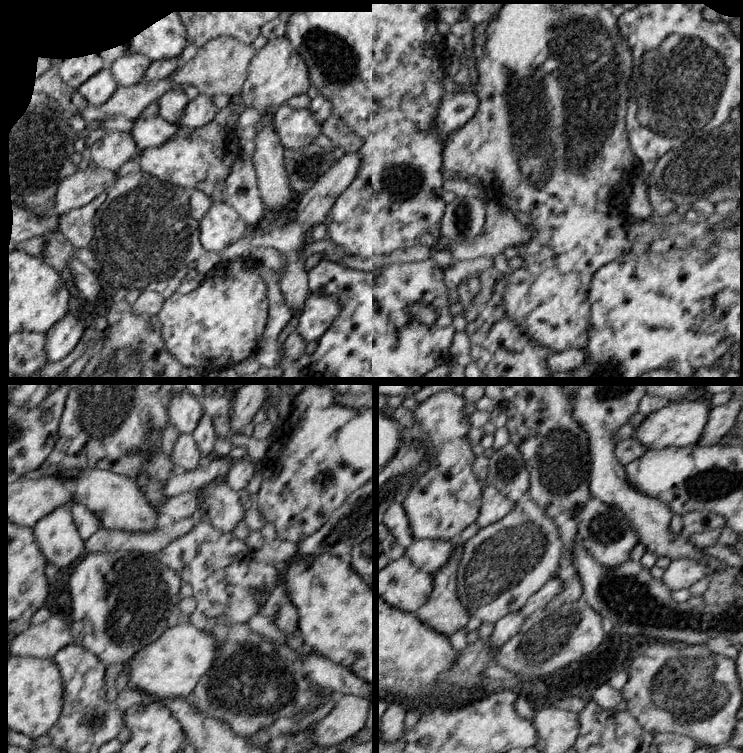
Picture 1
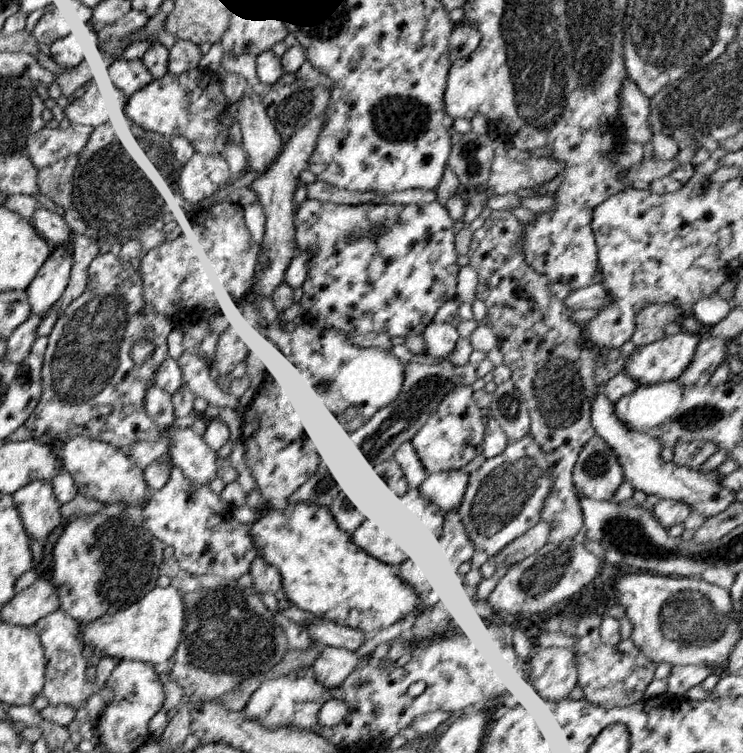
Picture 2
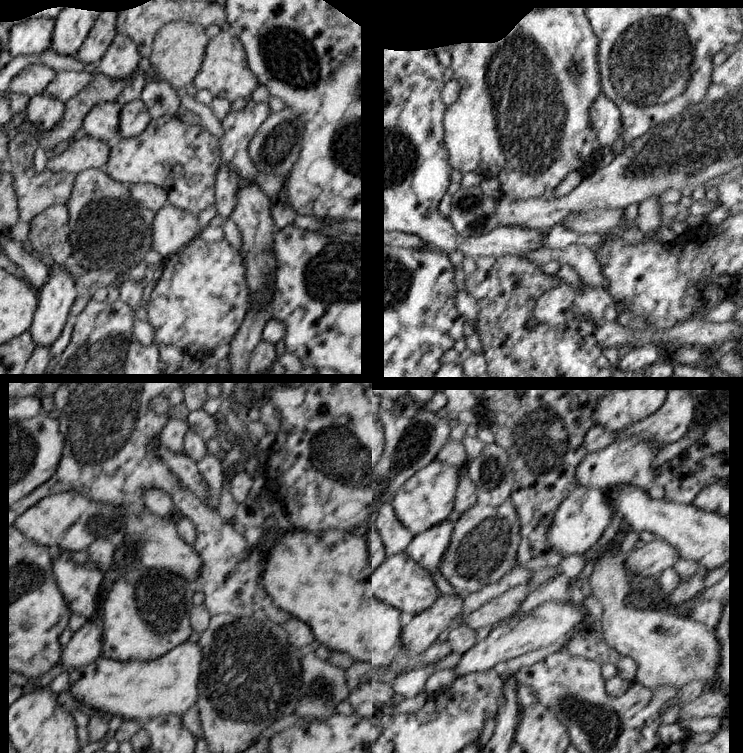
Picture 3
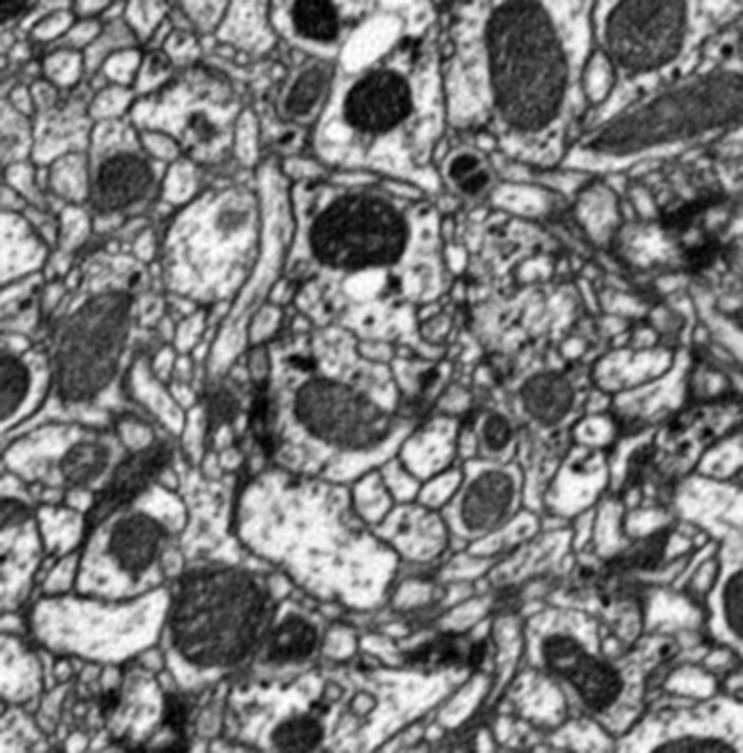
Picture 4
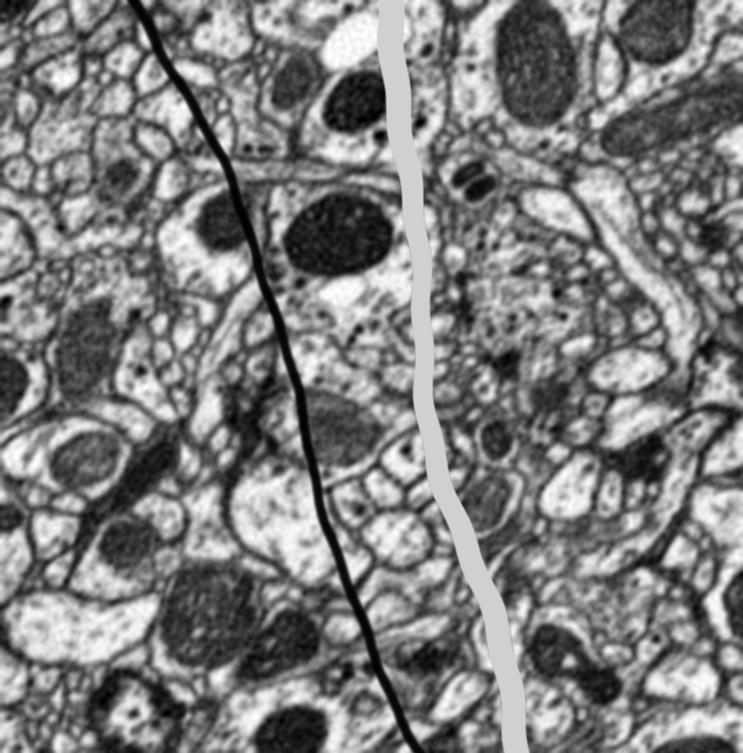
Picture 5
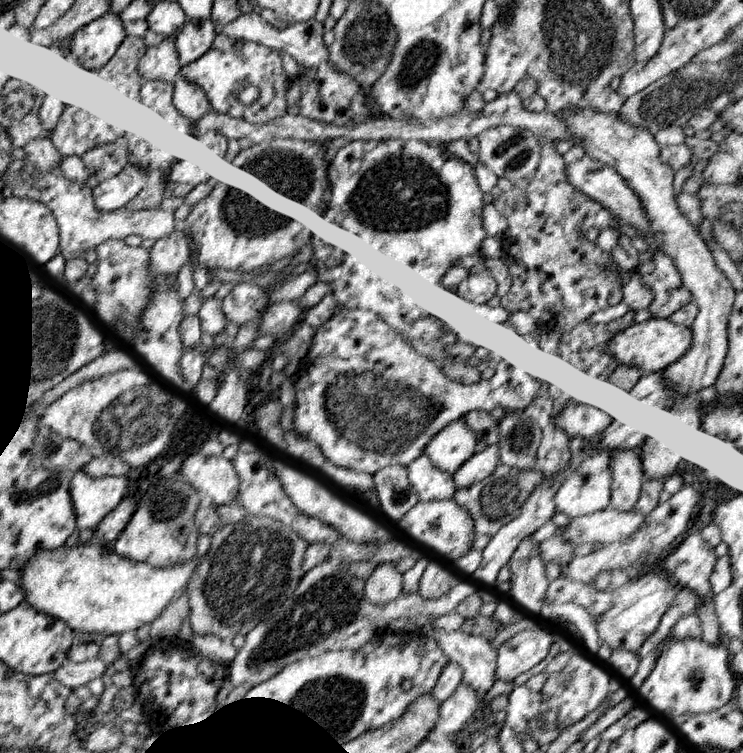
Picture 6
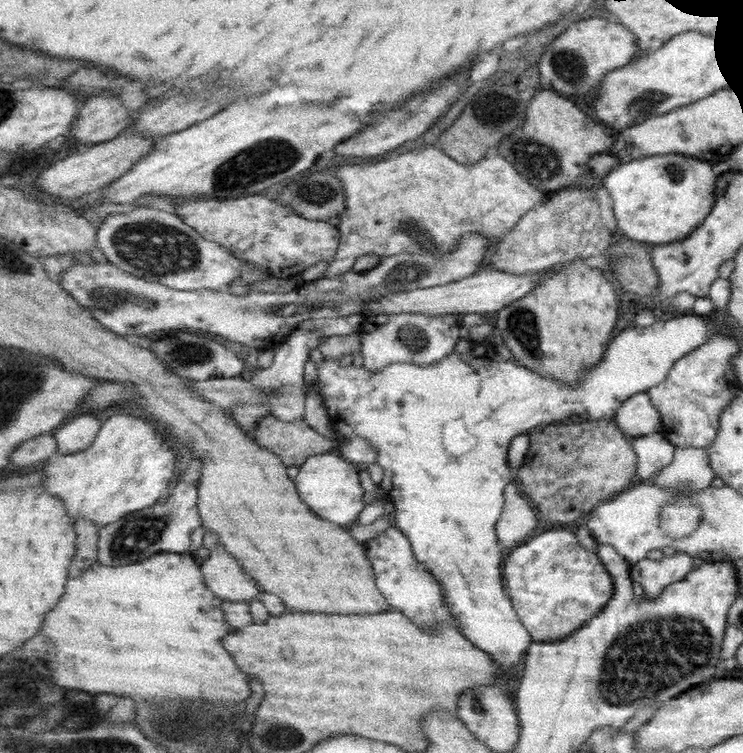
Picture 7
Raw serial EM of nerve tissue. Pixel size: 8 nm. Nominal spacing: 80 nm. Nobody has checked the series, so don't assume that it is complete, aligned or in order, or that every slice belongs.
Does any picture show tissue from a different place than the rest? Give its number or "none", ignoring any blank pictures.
7

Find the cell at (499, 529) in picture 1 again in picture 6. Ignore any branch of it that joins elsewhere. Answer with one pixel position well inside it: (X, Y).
(493, 503)

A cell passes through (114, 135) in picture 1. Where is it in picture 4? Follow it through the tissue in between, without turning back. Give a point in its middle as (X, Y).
(112, 102)

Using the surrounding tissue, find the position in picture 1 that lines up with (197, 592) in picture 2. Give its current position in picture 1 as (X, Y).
(213, 632)

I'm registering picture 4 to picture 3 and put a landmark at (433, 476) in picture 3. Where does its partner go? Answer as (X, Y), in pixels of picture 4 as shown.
(439, 426)

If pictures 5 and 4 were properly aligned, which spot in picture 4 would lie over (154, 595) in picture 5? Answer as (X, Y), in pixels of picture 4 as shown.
(162, 595)

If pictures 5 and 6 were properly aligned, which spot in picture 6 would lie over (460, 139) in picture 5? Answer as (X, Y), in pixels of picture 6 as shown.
(500, 108)

